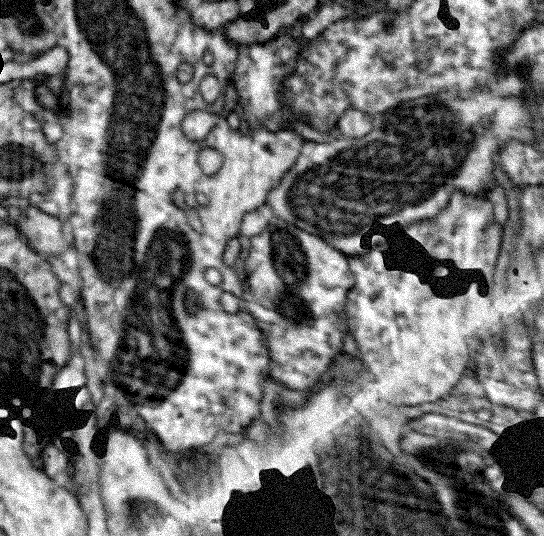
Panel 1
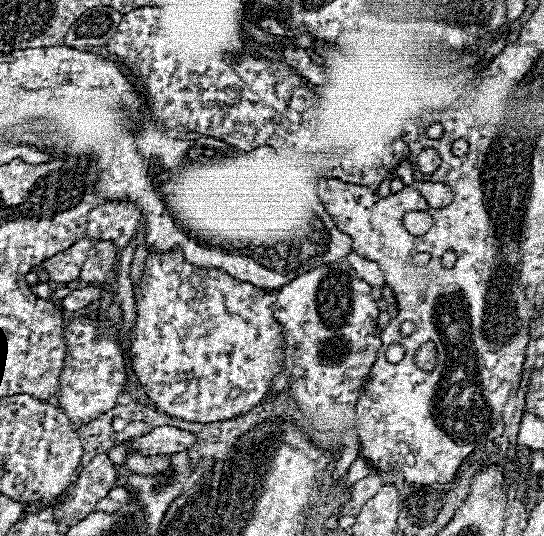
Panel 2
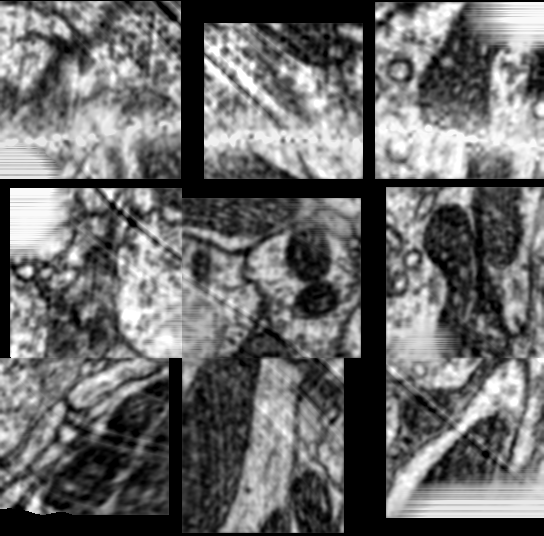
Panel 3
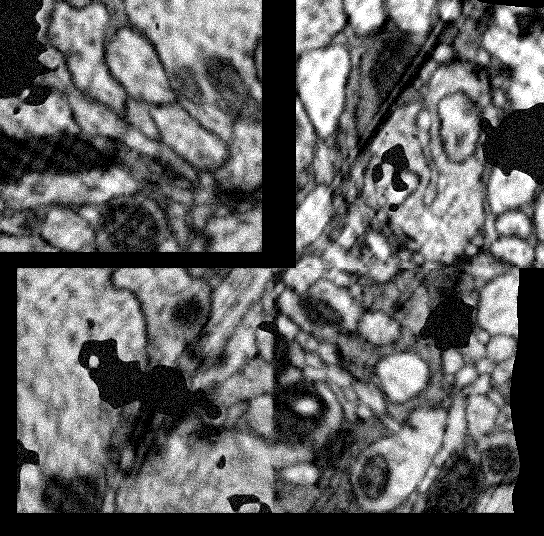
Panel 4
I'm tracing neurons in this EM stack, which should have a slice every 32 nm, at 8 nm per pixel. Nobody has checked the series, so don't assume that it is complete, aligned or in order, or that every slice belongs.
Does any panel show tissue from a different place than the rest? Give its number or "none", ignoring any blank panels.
4

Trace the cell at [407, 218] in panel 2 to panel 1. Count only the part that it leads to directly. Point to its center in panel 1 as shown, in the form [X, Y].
[209, 162]

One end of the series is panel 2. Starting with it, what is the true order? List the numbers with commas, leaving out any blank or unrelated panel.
2, 1, 3

